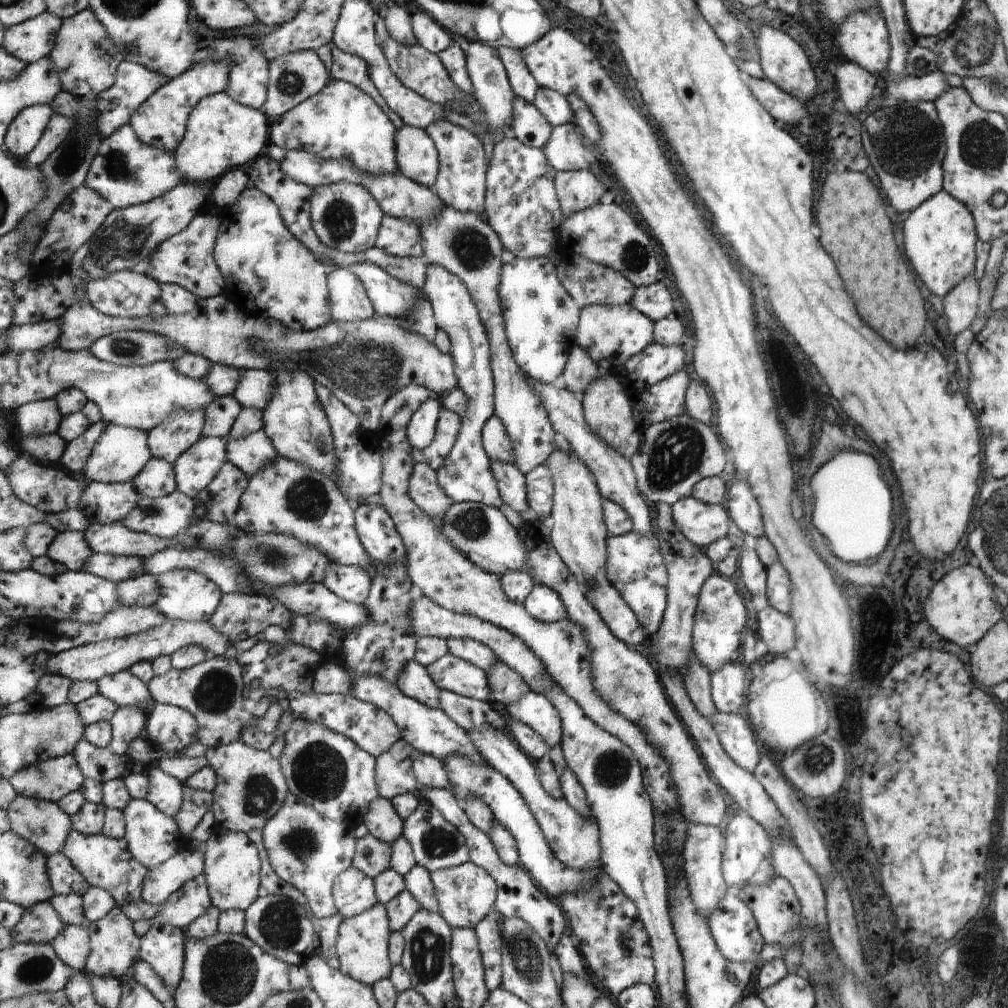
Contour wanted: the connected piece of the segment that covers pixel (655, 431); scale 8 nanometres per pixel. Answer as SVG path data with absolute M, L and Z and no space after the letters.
M686 413L662 423L654 423L641 433L641 446L629 461L638 490L647 502L672 506L680 499L692 497L698 482L706 477L717 477L726 466L724 448L718 436L708 426L693 420Z

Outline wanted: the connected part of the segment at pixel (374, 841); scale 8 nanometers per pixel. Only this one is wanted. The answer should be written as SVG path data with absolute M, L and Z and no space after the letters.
M370 833L357 840L352 866L372 880L392 866L391 846Z

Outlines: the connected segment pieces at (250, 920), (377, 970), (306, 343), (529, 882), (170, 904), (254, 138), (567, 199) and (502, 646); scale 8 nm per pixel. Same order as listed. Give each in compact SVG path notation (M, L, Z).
M262 893L245 911L244 934L264 952L289 965L304 965L316 951L316 928L310 916L309 906L300 906L290 897Z
M376 903L362 914L344 919L339 926L336 952L338 968L354 980L372 986L392 974L392 961L389 959L389 940L392 936L389 917L385 905Z
M74 279L74 288L76 293L76 300L73 302L72 306L61 316L61 336L58 338L58 340L56 340L56 343L52 344L52 346L58 346L61 349L66 349L67 351L83 351L89 350L89 348L92 347L98 339L101 339L103 336L112 334L113 332L123 330L152 331L169 337L170 341L177 341L177 344L184 346L185 350L189 353L206 357L211 363L223 364L244 370L266 370L273 372L278 372L278 370L286 370L286 372L306 372L310 377L313 377L314 380L318 382L318 384L328 388L328 390L330 390L330 392L332 392L332 394L334 394L338 400L342 401L345 406L358 418L358 421L360 421L362 424L362 428L364 428L368 433L382 428L381 418L385 404L390 398L396 395L398 391L401 391L402 388L408 387L412 383L416 384L417 386L423 386L423 388L426 388L433 396L440 398L445 394L460 388L460 382L457 380L456 362L454 361L452 354L442 354L438 350L436 344L434 344L434 341L426 340L426 338L421 336L420 333L410 332L409 329L406 329L401 325L402 322L400 320L395 319L394 317L372 316L372 318L368 320L357 322L332 321L331 323L326 324L326 327L321 327L315 329L314 331L296 331L287 328L286 324L282 324L280 320L275 320L273 317L266 316L266 314L258 314L258 316L246 314L246 312L243 312L232 300L229 300L229 298L226 297L226 294L223 292L220 295L210 297L209 299L198 299L193 310L190 312L185 312L184 315L168 314L167 311L166 314L155 317L113 317L106 315L105 313L98 312L98 309L93 307L93 304L89 301L88 294L83 292L83 283L80 280Z
M420 787L419 789L428 798L429 802L434 804L442 813L442 816L445 816L450 824L456 825L465 836L465 843L469 848L469 860L493 876L494 883L496 883L496 900L494 901L496 907L494 910L501 913L504 918L518 917L529 922L534 930L542 936L544 942L549 945L549 948L553 949L564 936L564 929L568 922L565 912L558 905L558 902L550 898L542 888L533 882L533 878L524 867L520 864L507 865L499 857L488 834L476 828L469 821L462 809L461 800L455 798L448 789L427 789L426 787Z
M203 873L187 880L176 892L170 893L162 904L151 905L141 898L136 902L124 903L121 908L134 923L146 921L148 924L158 921L177 929L187 928L212 906L208 881Z
M216 93L196 103L189 114L185 138L172 152L182 182L205 184L206 178L218 178L236 166L256 160L268 142L268 120L258 109L233 100L228 93Z
M591 170L558 171L554 186L565 218L596 206L602 196L602 183Z
M426 595L416 598L411 612L411 625L417 638L429 636L448 640L466 637L489 646L506 666L521 677L529 686L529 690L533 690L535 693L545 693L552 680L545 669L545 664L521 637L517 637L495 624L481 621L478 617L461 615L442 608Z

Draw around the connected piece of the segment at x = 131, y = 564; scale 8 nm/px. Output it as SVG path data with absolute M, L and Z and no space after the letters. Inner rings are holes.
M94 553L81 567L83 571L119 583L145 573L145 562L138 557L125 557L110 553Z

